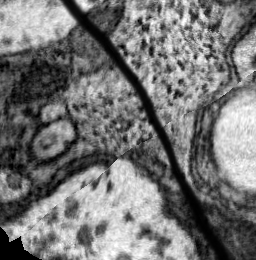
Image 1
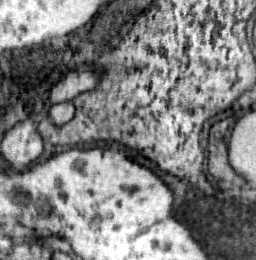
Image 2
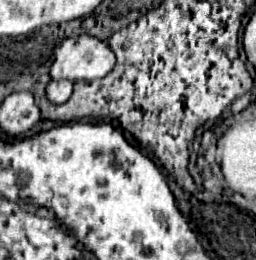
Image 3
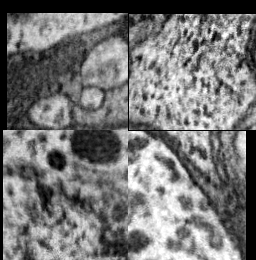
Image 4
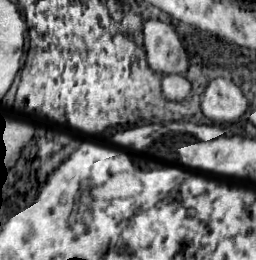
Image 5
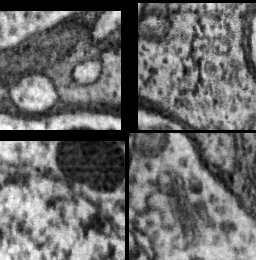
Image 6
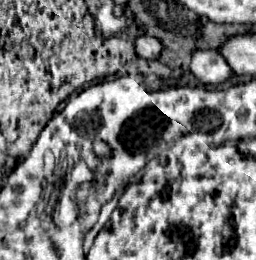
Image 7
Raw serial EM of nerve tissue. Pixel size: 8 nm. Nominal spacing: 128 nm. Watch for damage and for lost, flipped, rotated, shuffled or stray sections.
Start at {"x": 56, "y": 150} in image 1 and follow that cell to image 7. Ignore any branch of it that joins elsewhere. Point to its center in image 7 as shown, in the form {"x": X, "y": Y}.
{"x": 148, "y": 48}

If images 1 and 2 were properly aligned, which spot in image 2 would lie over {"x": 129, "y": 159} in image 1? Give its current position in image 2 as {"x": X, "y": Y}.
{"x": 105, "y": 175}

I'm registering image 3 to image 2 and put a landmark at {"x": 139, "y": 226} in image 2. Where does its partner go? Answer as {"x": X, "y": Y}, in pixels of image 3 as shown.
{"x": 125, "y": 226}

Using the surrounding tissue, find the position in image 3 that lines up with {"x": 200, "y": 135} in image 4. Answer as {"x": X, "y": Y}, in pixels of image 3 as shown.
{"x": 191, "y": 141}

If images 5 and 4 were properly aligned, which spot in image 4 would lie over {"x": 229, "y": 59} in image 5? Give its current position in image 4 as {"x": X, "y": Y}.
{"x": 54, "y": 60}

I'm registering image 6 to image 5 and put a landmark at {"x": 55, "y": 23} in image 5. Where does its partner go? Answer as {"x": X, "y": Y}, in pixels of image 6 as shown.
{"x": 218, "y": 19}

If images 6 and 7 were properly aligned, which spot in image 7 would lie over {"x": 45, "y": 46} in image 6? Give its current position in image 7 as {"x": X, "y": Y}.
{"x": 197, "y": 32}

